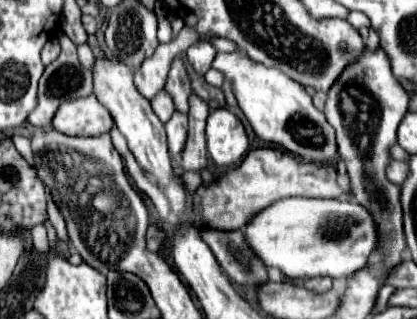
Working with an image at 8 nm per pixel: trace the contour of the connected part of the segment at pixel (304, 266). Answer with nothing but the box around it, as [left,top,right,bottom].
[242,199,378,279]

